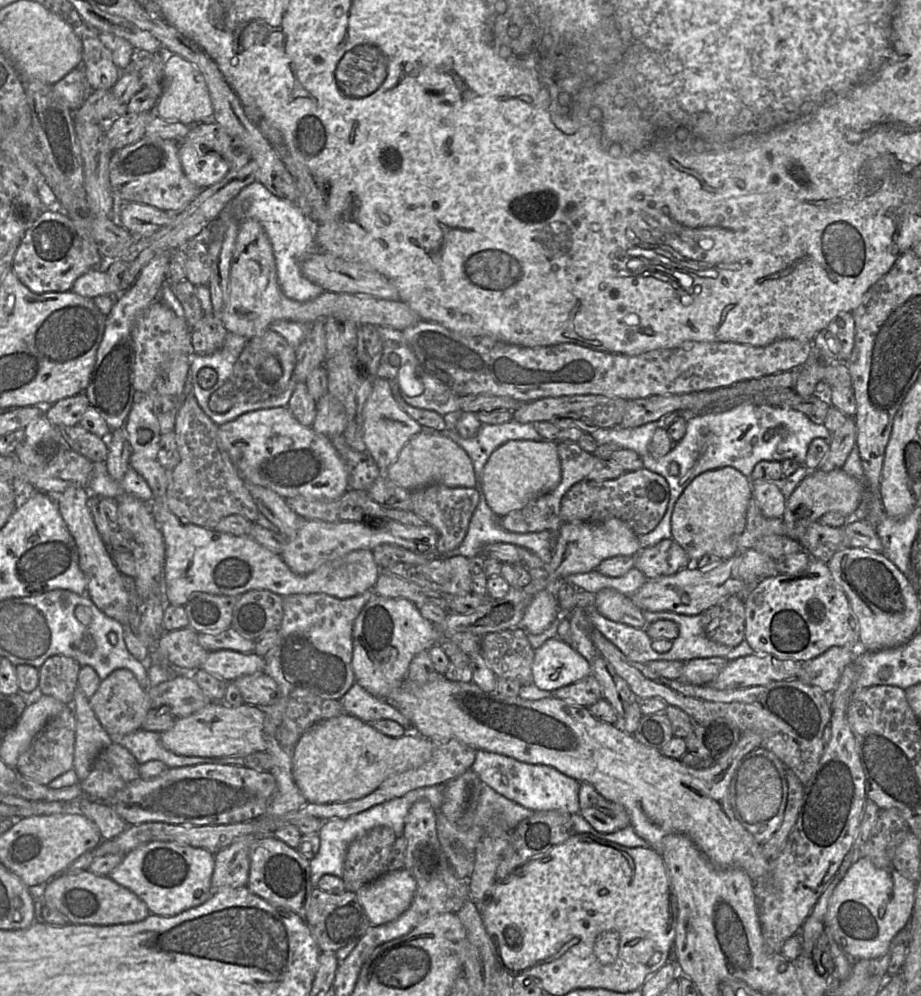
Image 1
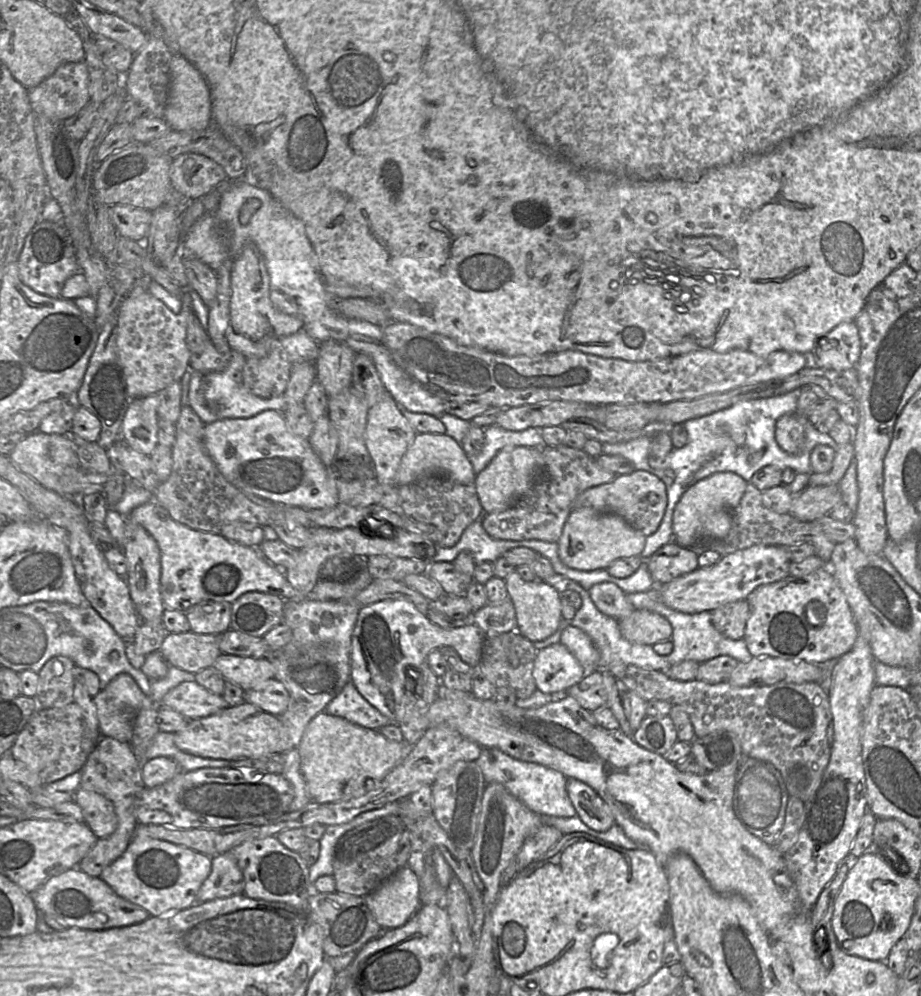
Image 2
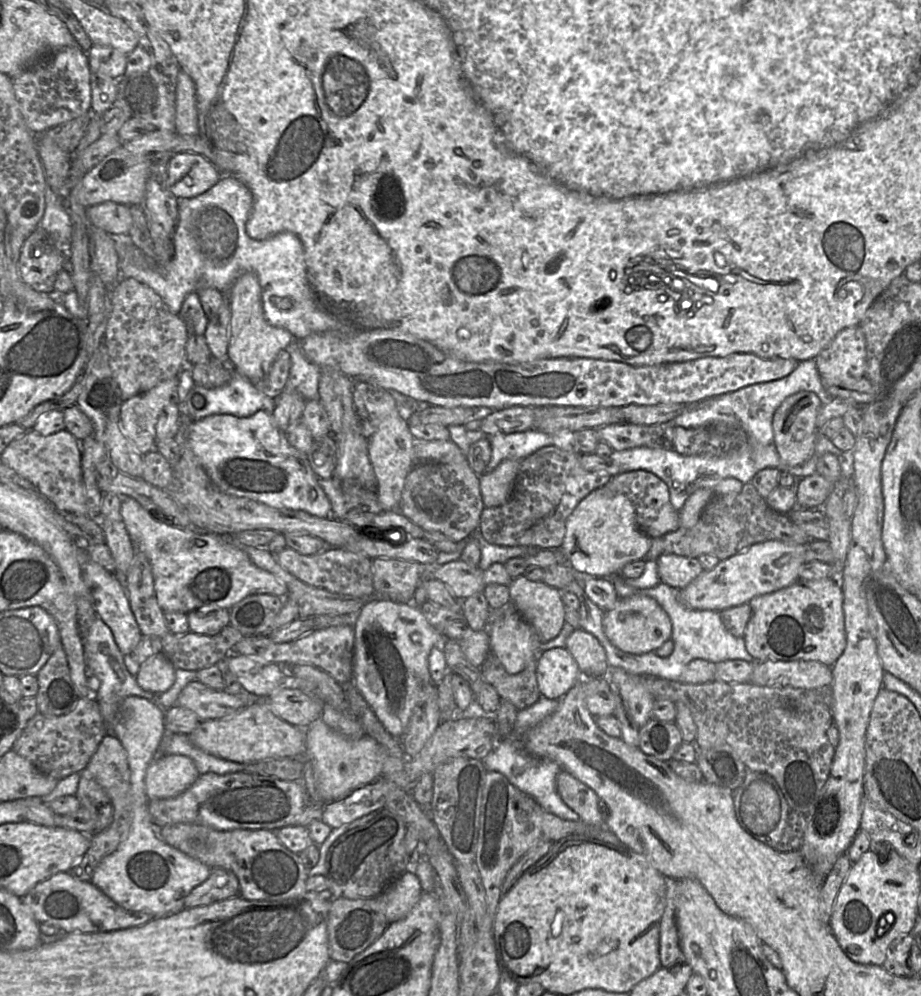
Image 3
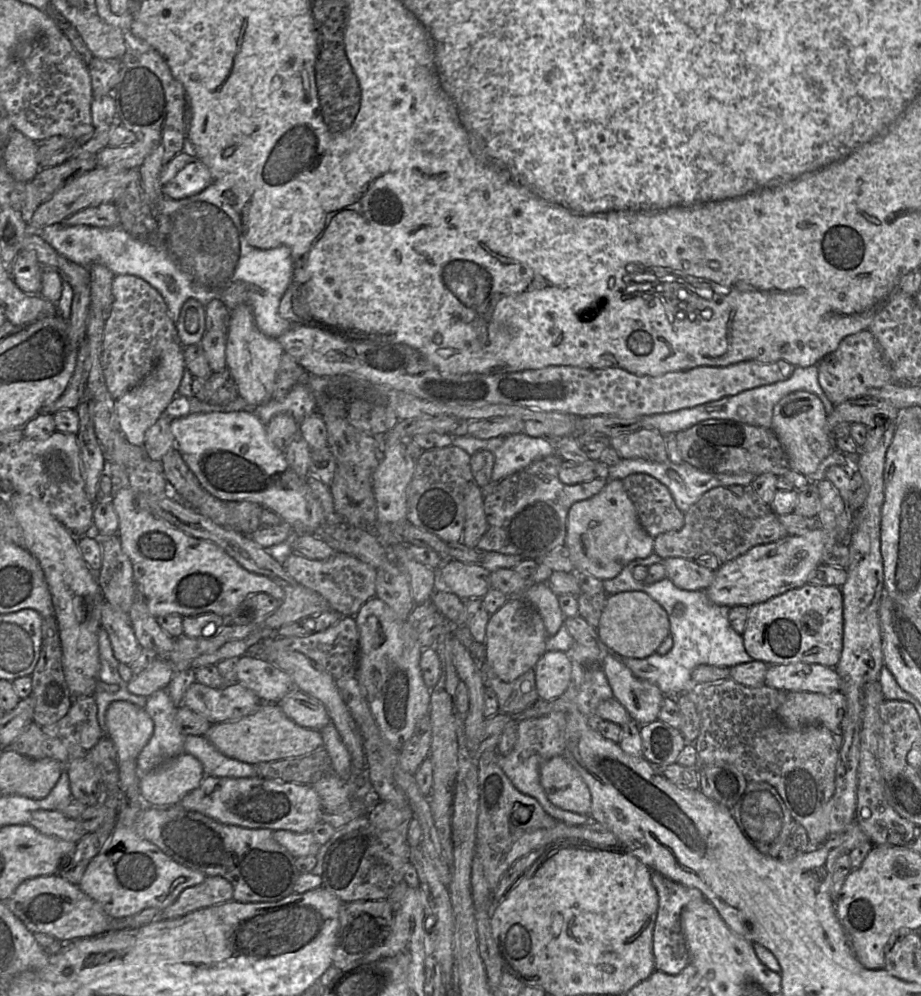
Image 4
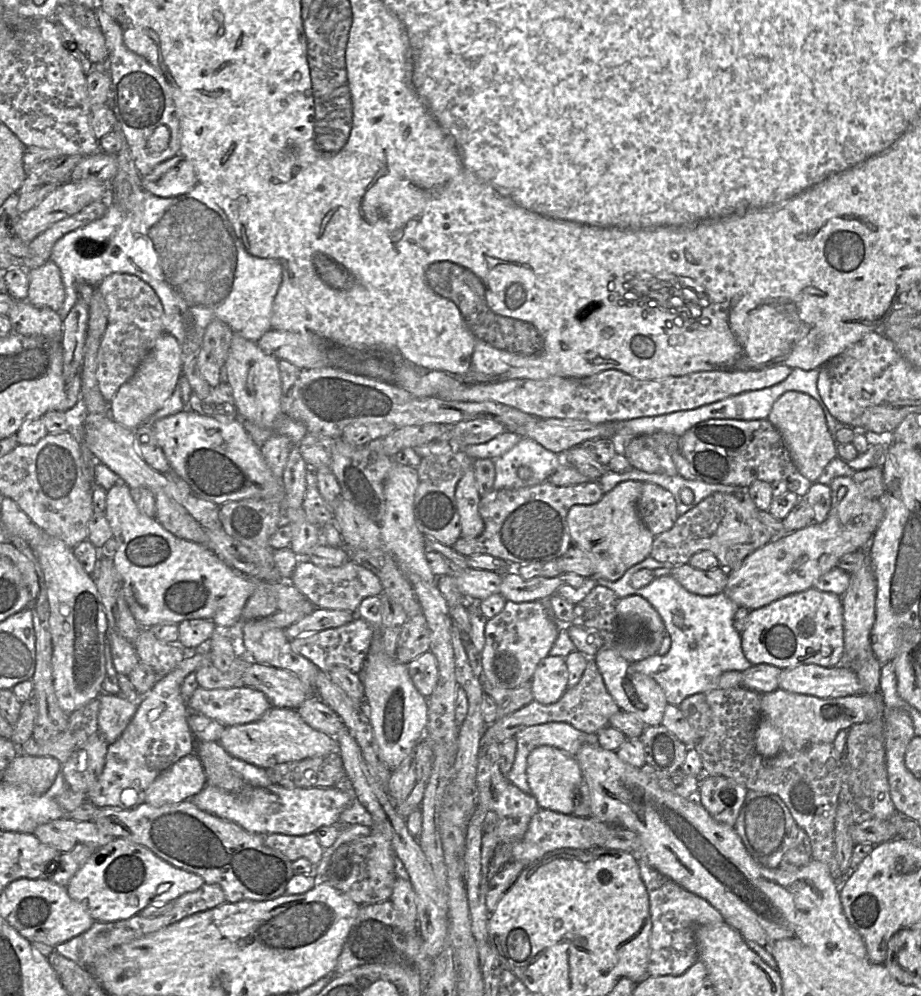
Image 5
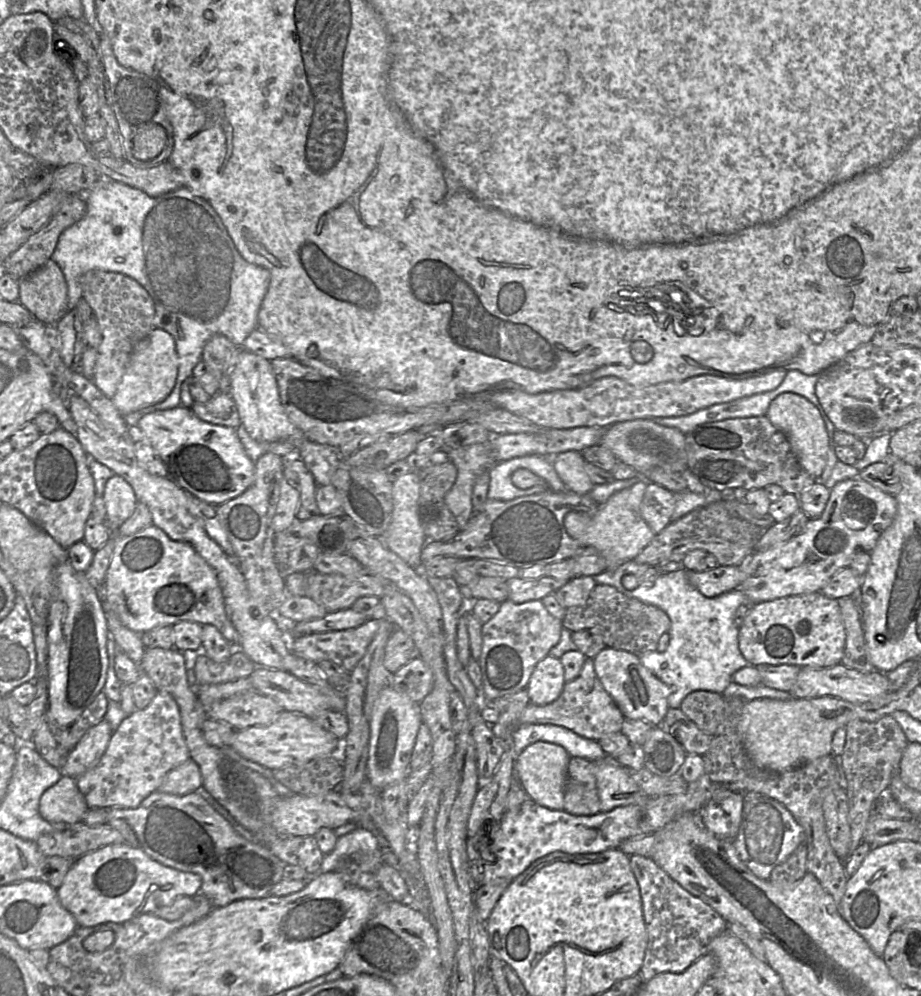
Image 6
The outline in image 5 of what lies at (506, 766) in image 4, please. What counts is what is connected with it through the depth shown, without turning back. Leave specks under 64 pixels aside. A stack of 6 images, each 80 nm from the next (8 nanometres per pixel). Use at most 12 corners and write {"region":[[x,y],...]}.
{"region":[[564,722],[533,725],[516,733],[516,754],[507,778],[531,794],[527,758],[552,746],[575,756],[597,744]]}

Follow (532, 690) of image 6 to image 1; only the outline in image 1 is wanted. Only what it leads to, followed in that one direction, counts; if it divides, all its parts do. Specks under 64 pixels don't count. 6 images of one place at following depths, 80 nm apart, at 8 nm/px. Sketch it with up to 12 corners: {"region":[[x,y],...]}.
{"region":[[558,637],[535,649],[532,677],[553,692],[591,673],[587,659]]}

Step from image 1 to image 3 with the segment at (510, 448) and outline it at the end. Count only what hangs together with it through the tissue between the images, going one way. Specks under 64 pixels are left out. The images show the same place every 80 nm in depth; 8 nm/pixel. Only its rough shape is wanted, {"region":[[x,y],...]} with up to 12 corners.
{"region":[[521,460],[479,475],[484,507],[504,504]]}

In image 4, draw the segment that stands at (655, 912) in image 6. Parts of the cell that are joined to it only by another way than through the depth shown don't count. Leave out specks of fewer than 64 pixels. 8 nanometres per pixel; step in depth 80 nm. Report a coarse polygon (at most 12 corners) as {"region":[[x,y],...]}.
{"region":[[655,871],[655,970],[676,975],[690,963],[681,911],[705,899]]}

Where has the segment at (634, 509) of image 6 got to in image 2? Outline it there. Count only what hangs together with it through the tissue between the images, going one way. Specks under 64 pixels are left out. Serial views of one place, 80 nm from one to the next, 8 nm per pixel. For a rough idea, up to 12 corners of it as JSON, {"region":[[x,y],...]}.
{"region":[[573,509],[557,542],[575,570],[640,556],[646,537],[617,514]]}

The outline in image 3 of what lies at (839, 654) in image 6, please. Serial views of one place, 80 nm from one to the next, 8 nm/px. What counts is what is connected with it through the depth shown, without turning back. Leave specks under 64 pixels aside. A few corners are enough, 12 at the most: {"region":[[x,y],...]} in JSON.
{"region":[[839,577],[753,597],[756,661],[833,666],[846,647]]}

